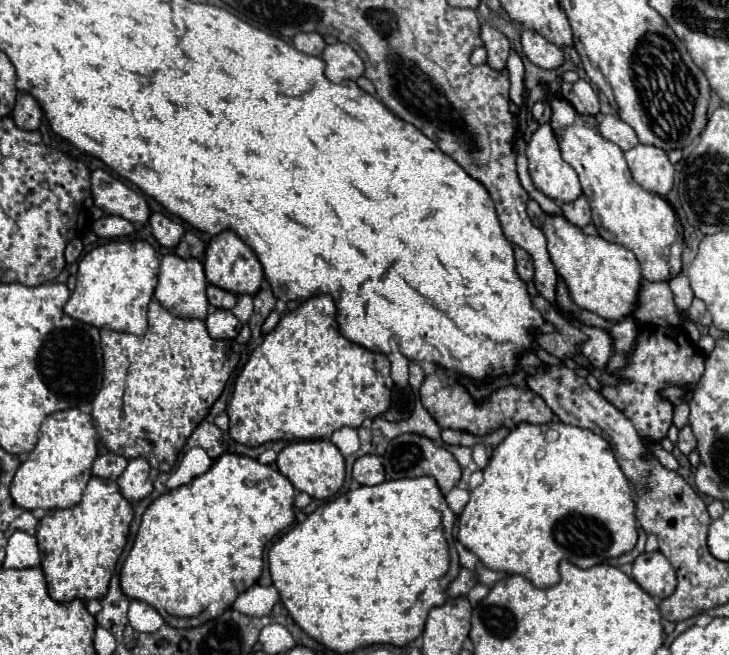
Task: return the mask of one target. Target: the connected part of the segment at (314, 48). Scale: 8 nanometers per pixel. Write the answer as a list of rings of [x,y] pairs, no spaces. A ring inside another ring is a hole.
[[[300,32],[300,34],[294,36],[294,48],[300,50],[300,52],[304,52],[304,54],[320,56],[322,50],[324,50],[324,46],[326,46],[326,42],[324,42],[324,38],[318,32],[310,32],[310,34]]]

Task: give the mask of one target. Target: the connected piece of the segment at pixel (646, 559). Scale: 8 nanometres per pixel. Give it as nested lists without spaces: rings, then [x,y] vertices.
[[[642,552],[632,566],[632,578],[650,596],[668,598],[676,590],[676,572],[662,552]]]

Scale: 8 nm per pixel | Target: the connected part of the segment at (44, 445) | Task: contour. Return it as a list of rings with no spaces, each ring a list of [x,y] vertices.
[[[78,408],[50,414],[40,426],[36,448],[14,474],[14,480],[10,484],[10,494],[14,502],[26,510],[54,510],[76,506],[82,500],[86,484],[92,476],[92,462],[96,454],[98,440],[90,414],[84,414]]]

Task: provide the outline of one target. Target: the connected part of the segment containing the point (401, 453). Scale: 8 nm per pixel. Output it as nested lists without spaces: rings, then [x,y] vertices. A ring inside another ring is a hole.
[[[402,434],[402,436],[394,438],[382,456],[382,464],[384,464],[386,476],[390,480],[434,476],[444,494],[448,494],[460,480],[460,466],[456,462],[456,458],[446,448],[436,446],[430,438],[420,436],[420,434]]]

